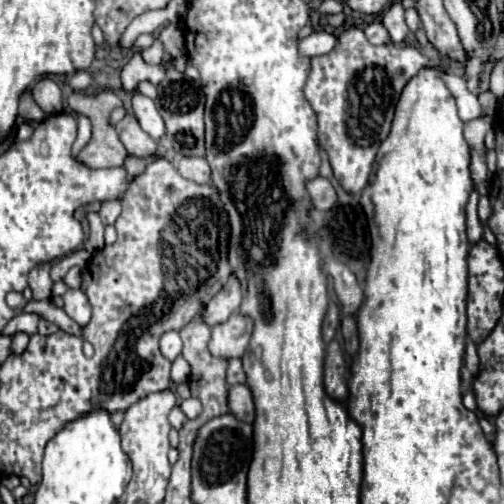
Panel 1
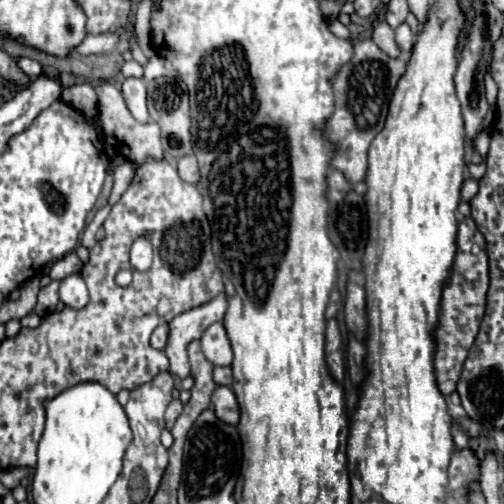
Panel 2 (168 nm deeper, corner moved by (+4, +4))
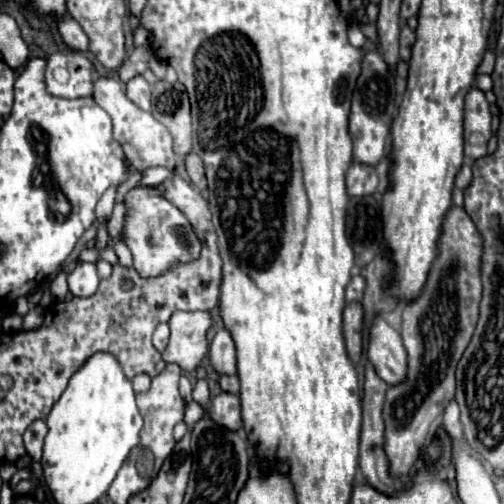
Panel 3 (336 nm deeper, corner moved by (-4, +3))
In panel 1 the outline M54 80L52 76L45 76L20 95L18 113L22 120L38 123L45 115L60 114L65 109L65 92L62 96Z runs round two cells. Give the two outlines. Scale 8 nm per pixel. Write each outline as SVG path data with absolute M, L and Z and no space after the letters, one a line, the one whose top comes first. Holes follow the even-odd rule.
M45 76L37 80L31 87L31 94L47 116L60 114L65 109L65 92L60 92L56 78Z
M31 89L24 91L19 98L18 113L22 120L31 120L38 123L45 118L43 110L36 104L31 94Z

